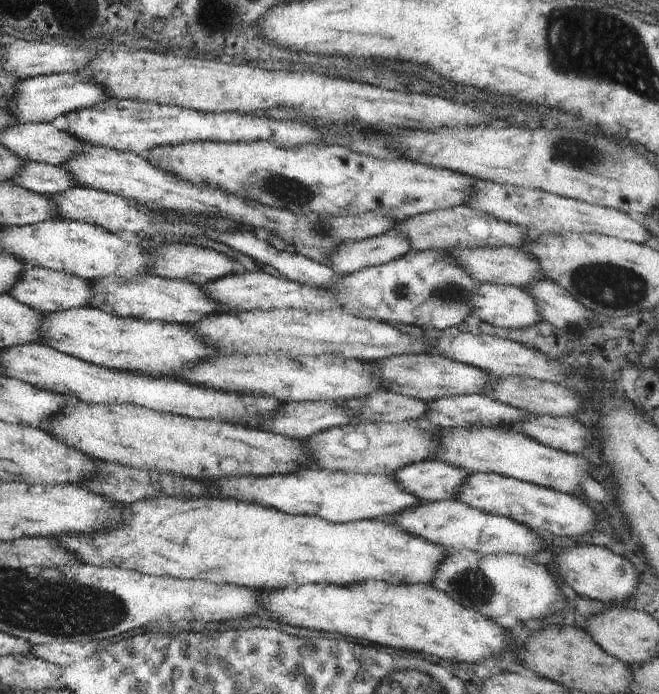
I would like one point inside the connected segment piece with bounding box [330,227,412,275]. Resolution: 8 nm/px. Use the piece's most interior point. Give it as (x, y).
(351, 256)

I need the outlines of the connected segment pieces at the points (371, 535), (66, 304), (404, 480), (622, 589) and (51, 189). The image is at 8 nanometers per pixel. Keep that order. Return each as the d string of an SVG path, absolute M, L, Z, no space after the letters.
M202 494L200 498L154 498L154 500L142 500L142 502L134 502L128 504L128 508L124 508L124 516L118 528L110 530L110 532L98 532L96 540L94 534L76 534L62 537L65 550L72 552L76 559L83 564L93 565L96 567L120 567L122 569L132 569L148 575L173 577L176 579L201 579L213 584L227 584L240 586L243 588L252 588L258 592L268 592L272 590L296 589L300 586L308 586L312 584L322 584L322 586L352 586L358 582L368 582L368 580L385 581L394 586L406 584L431 584L435 578L436 570L439 569L444 558L449 553L444 546L432 544L422 538L417 538L414 534L408 534L406 530L400 530L400 526L396 526L394 522L386 518L363 519L360 521L352 521L348 523L332 523L323 520L315 515L298 515L285 514L280 510L272 508L263 508L256 504L248 504L241 502L236 498L217 498Z
M26 265L24 272L9 293L17 302L40 312L44 317L54 312L87 307L90 305L93 294L91 282L75 275L65 274L63 271L54 271L37 265Z
M435 457L400 468L393 474L398 486L422 501L448 501L455 498L469 473Z
M588 545L560 548L554 552L554 570L562 576L564 582L579 596L586 596L587 600L595 600L603 604L622 604L636 592L636 568L630 560L612 553L602 546Z
M26 161L22 168L8 180L21 188L40 195L58 196L74 186L72 174L63 166Z

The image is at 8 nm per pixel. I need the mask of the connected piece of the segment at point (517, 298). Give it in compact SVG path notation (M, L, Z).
M482 283L471 304L473 316L499 328L528 329L542 320L534 298L519 287Z

